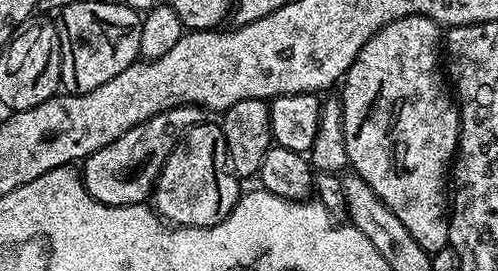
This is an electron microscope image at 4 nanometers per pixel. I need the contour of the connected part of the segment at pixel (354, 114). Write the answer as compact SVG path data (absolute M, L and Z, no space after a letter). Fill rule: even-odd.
M426 16L399 18L380 28L359 50L355 62L345 71L339 93L349 168L379 194L391 214L407 226L411 238L430 254L446 251L449 242L447 196L441 191L446 191L447 173L457 155L457 139L461 137L460 111L451 99L442 69L437 69L443 64L442 48L442 25Z

